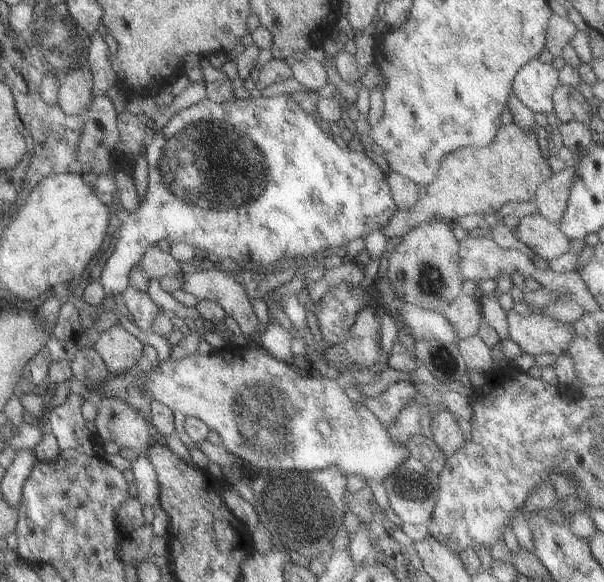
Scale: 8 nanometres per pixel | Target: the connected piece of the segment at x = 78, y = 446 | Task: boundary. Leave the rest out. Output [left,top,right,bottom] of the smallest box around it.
[44,391,95,455]

